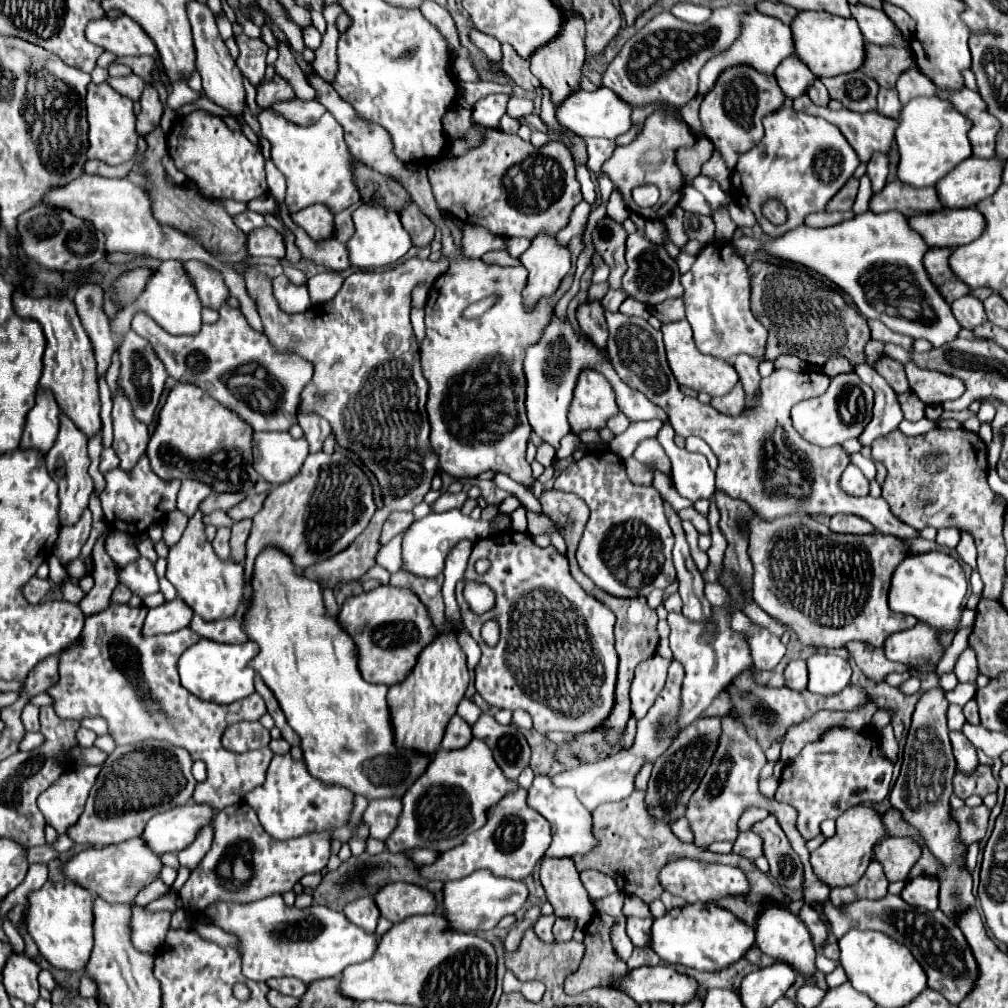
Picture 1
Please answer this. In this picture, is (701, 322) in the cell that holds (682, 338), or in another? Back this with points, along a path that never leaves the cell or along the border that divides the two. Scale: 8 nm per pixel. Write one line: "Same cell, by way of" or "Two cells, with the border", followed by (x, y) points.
Two cells, with the border (685, 319), (687, 319), (692, 327), (696, 346), (702, 354), (720, 358), (720, 360), (725, 360), (726, 362), (732, 362)

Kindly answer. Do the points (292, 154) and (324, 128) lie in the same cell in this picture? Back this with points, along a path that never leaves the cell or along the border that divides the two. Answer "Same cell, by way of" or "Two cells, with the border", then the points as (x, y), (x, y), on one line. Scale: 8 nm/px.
Same cell, by way of (310, 147)

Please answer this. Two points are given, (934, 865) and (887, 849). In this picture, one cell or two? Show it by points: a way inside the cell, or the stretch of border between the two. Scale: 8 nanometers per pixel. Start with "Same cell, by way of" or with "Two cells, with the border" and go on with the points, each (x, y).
Two cells, with the border (909, 879), (909, 875), (912, 871), (912, 868), (916, 865), (916, 862), (918, 862), (920, 856), (922, 855), (922, 846)

